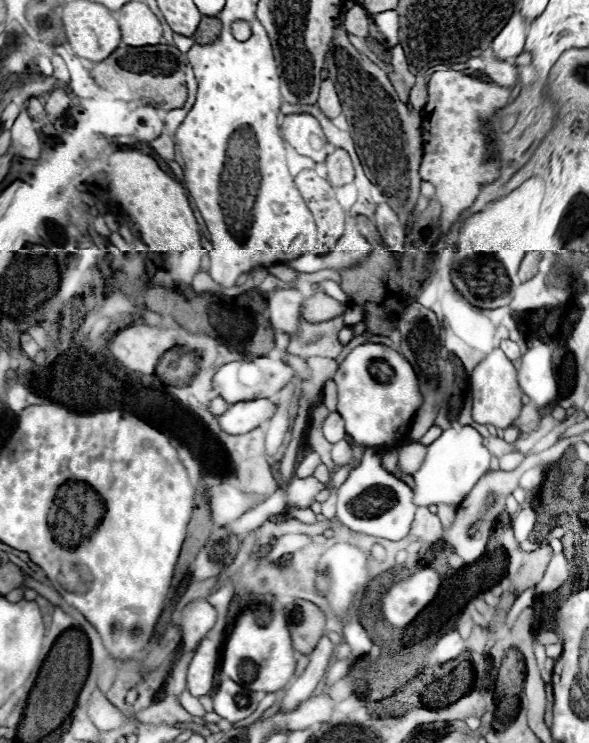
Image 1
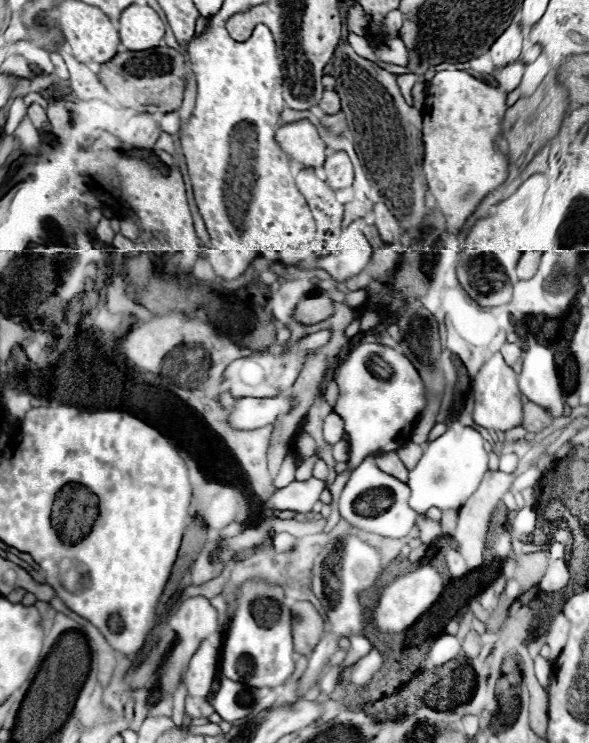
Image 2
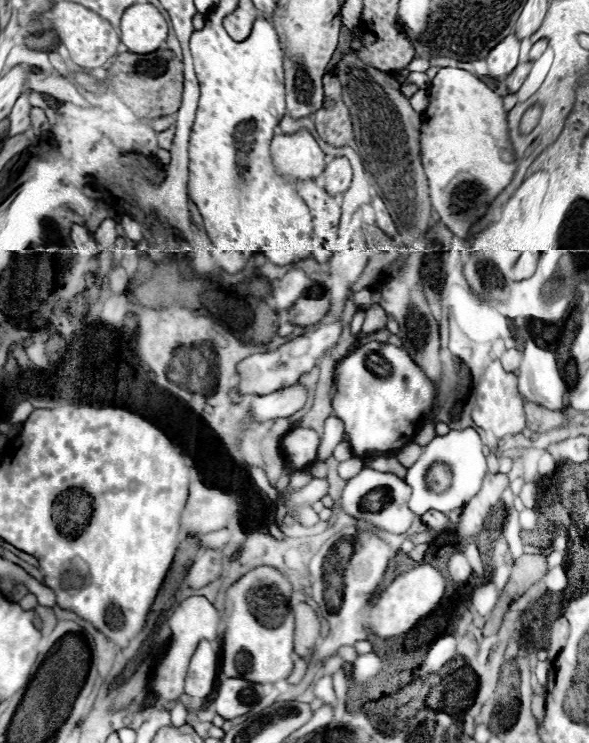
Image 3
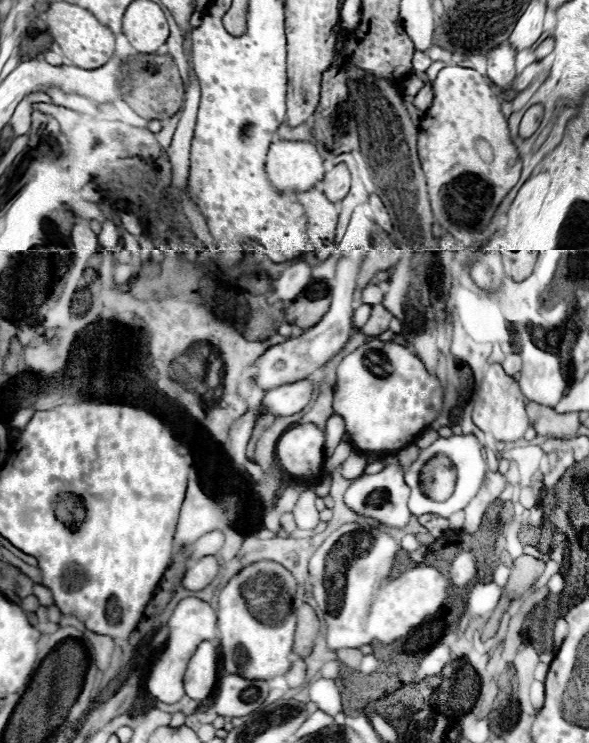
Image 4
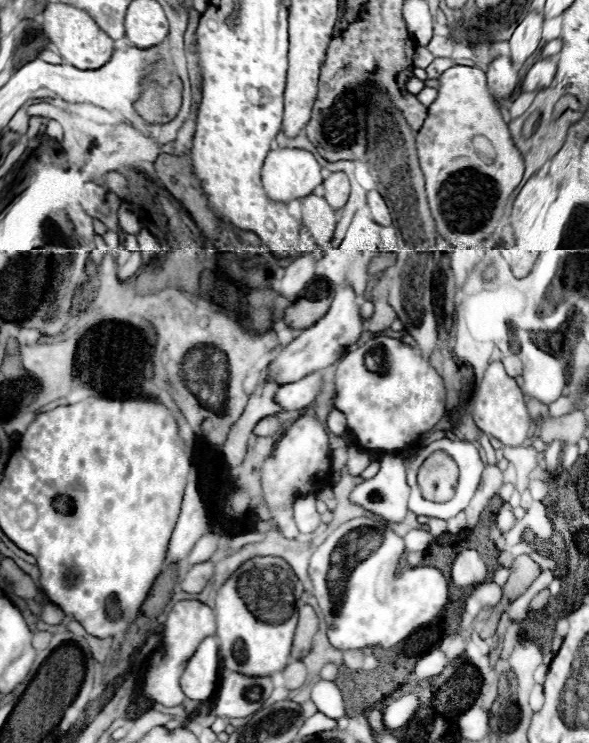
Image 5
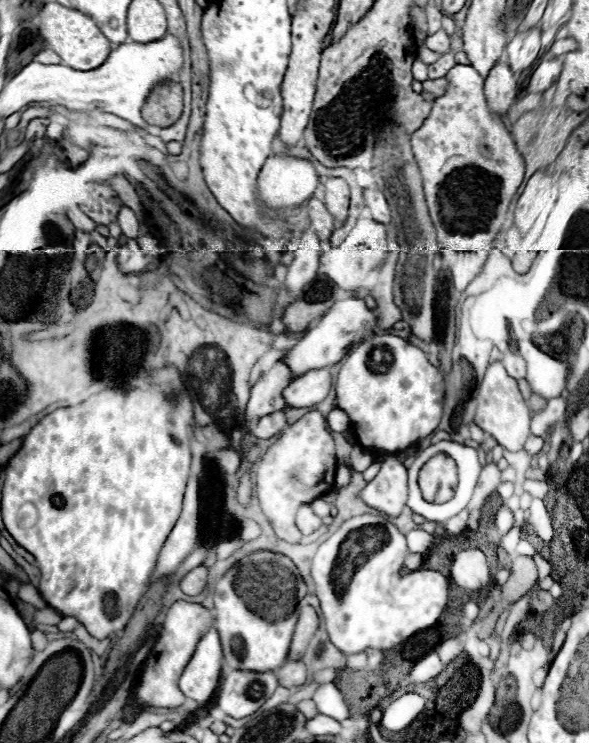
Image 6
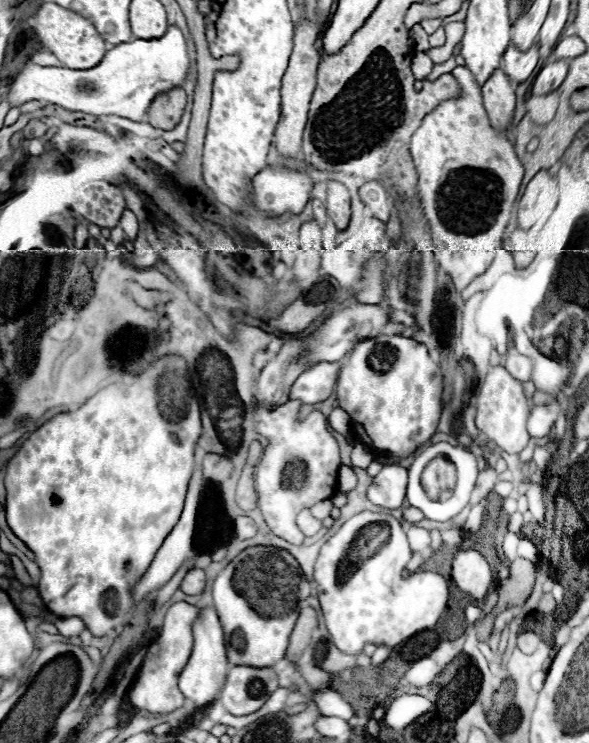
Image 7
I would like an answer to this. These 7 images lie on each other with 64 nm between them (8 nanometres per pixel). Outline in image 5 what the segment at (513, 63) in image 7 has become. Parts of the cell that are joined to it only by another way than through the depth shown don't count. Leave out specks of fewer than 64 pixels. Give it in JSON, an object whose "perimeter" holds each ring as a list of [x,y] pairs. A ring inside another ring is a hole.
{"perimeter":[[[528,12],[524,20],[514,30],[510,42],[510,56],[514,62],[522,62],[528,56],[532,56],[540,46],[540,34],[542,34],[542,14],[540,12]]]}

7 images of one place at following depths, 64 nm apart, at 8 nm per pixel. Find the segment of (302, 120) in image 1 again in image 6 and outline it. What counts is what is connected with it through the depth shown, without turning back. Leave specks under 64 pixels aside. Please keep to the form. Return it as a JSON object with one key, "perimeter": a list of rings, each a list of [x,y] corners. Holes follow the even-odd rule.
{"perimeter":[[[270,154],[258,176],[260,198],[266,206],[288,208],[304,204],[320,184],[312,160]]]}

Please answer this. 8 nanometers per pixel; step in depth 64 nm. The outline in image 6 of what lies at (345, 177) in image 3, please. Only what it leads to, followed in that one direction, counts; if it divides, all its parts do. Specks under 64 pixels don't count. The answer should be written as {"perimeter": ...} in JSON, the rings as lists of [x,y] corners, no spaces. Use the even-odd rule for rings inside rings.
{"perimeter":[[[328,178],[324,186],[326,186],[324,202],[326,202],[330,214],[338,220],[338,224],[342,224],[348,216],[348,198],[350,198],[348,184],[342,178]]]}

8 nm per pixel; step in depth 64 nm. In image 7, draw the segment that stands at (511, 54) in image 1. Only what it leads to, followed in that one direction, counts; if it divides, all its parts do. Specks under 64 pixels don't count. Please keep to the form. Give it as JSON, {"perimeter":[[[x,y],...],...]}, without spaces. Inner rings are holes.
{"perimeter":[[[502,68],[494,70],[494,74],[484,82],[482,98],[492,126],[504,132],[514,114],[516,96],[514,96],[514,84]]]}

